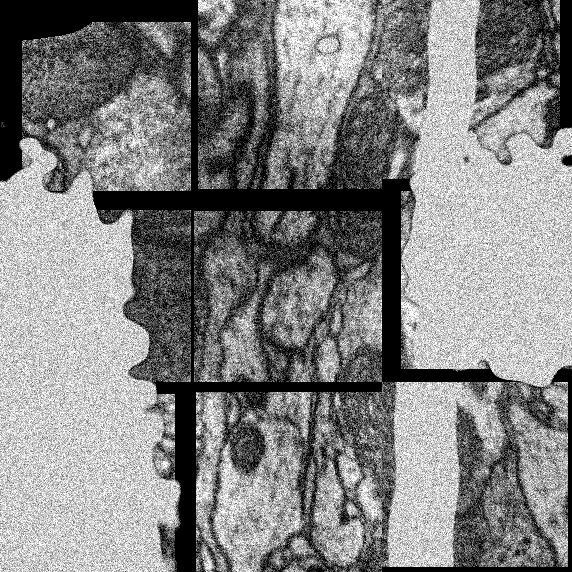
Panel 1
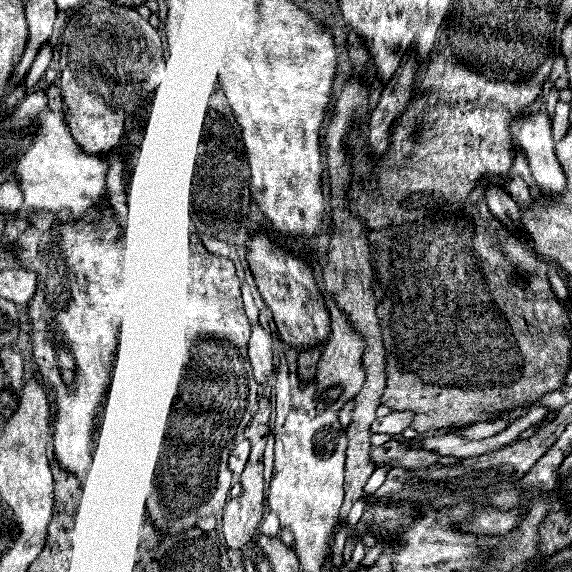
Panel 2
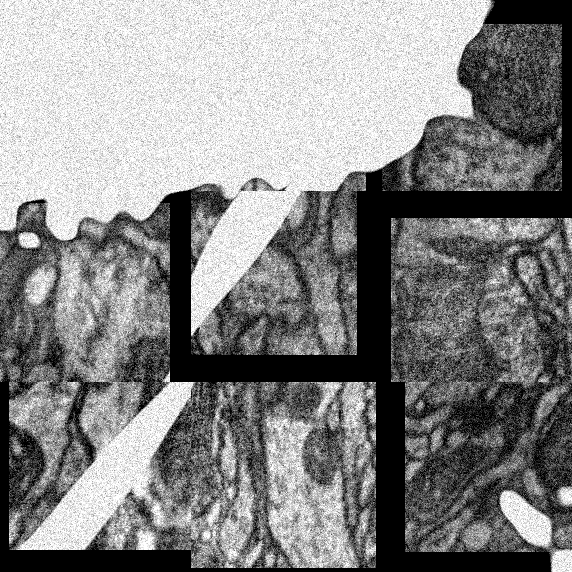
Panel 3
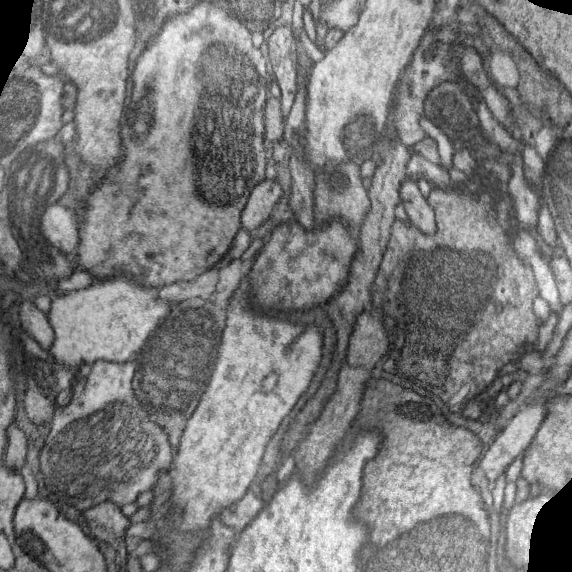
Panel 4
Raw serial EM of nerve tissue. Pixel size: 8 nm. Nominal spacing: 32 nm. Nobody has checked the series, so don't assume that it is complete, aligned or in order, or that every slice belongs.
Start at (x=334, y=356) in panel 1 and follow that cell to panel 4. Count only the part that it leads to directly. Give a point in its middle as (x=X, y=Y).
(x=258, y=208)

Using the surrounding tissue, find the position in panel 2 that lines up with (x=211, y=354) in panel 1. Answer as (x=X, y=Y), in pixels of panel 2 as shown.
(x=376, y=359)

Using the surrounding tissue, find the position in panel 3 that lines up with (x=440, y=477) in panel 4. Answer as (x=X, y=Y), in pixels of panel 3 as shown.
(x=504, y=182)

